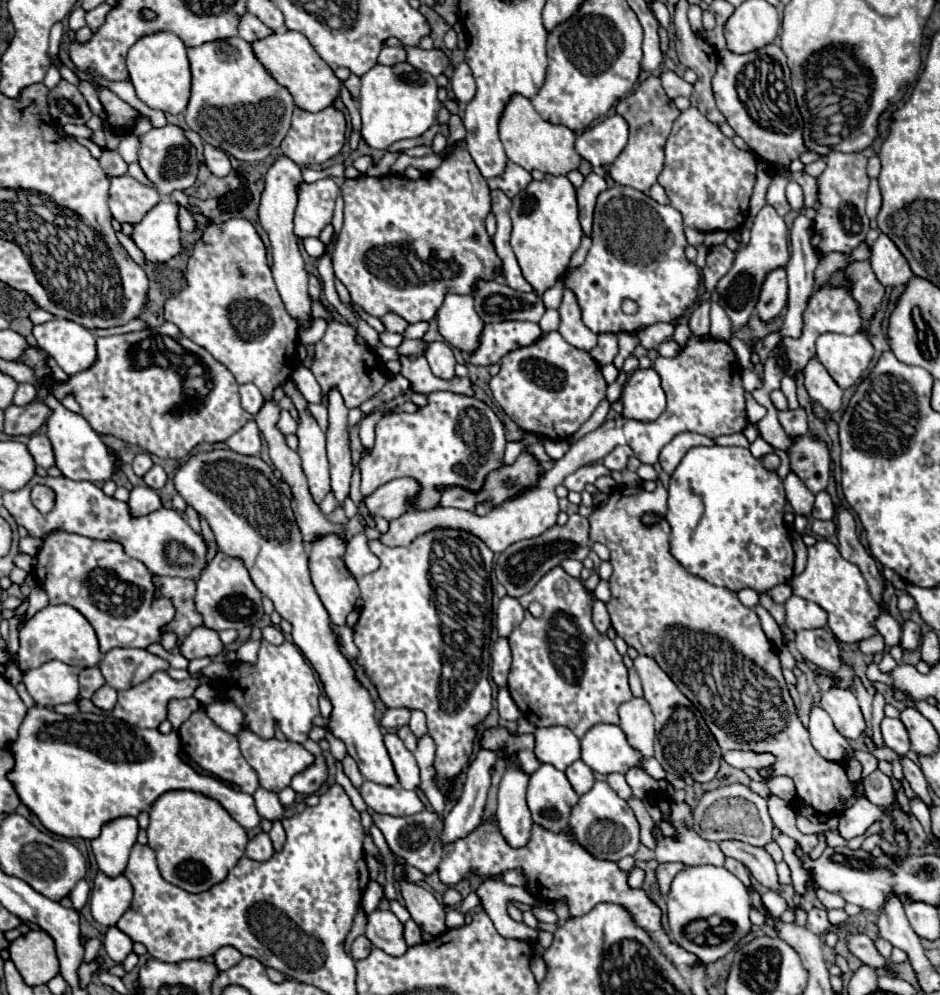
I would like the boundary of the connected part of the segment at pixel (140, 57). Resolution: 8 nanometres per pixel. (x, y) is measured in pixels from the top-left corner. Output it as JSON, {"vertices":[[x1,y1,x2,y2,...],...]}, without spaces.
{"vertices":[[163,31,163,33,141,37,129,49,127,69,129,69,131,83,137,91,137,97,145,105,171,115,179,115,185,111,189,101,189,91,191,91,191,71,189,71,187,49,177,35]]}

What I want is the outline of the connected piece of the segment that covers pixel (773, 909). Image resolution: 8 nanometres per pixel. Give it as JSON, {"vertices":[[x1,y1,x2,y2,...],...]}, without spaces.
{"vertices":[[773,891,763,893,763,895,761,895,761,901,763,901,765,909,771,913,771,917,779,917,779,915,787,909,787,901,785,901,781,895,773,893]]}

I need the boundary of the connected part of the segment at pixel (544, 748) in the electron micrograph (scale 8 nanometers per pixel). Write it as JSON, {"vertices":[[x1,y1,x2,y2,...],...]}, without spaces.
{"vertices":[[539,727,535,731,535,755,541,763,549,763,565,771,573,761,581,759,581,741,567,727]]}

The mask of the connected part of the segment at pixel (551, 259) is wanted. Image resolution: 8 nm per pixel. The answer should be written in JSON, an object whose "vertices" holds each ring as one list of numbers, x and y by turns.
{"vertices":[[545,175,545,179,541,179,541,181,531,181,511,201,513,201,513,205,511,205,509,215,511,215,511,221,513,221,513,233,511,233,513,253,515,253,517,261,519,261,523,277,531,283,535,293,543,293,543,291,547,291,549,287,553,287,557,283,561,271,565,271,565,267,569,265,569,259,577,251,579,241,583,237,583,229,581,229,579,219,577,219,575,187,563,175]]}

